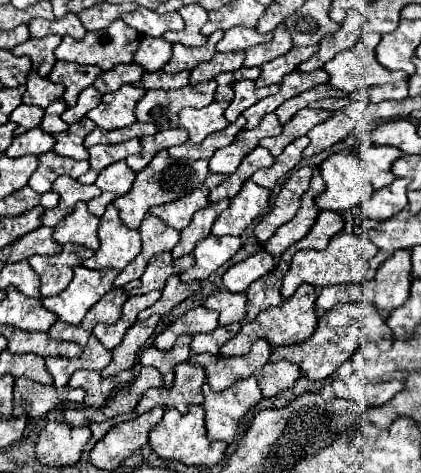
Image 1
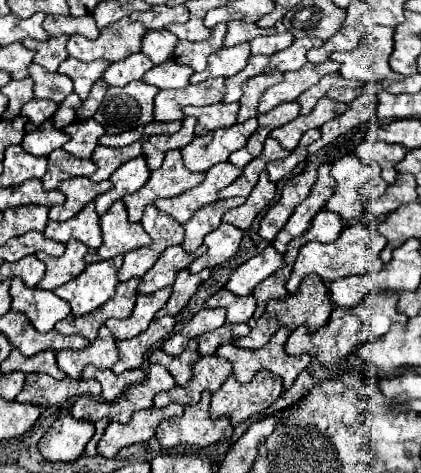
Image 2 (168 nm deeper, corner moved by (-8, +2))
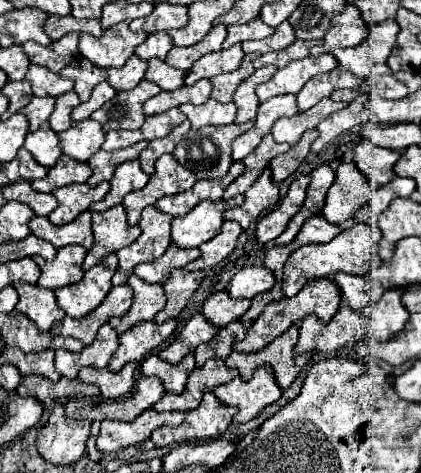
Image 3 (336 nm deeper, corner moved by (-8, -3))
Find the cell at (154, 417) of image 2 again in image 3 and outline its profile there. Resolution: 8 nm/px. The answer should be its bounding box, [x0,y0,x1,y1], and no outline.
[96,409,184,453]

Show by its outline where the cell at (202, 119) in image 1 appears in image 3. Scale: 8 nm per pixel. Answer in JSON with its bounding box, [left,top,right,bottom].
[178,99,236,129]

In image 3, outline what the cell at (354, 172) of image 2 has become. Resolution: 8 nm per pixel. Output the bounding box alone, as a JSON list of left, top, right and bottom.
[322,163,372,225]

